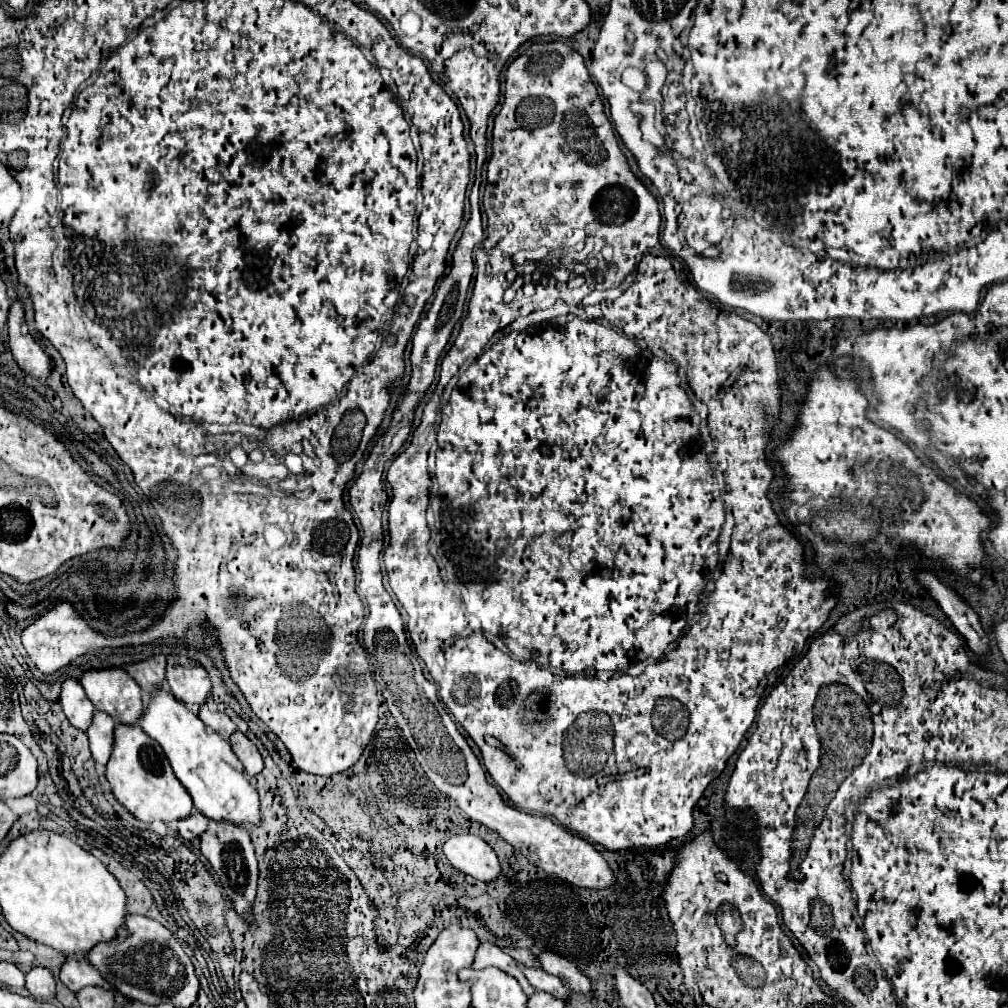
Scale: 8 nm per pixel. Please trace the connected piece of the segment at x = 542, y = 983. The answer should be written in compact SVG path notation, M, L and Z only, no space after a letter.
M524 969L524 975L528 979L528 983L534 987L534 989L540 989L540 991L546 991L550 995L556 995L558 999L562 999L564 1003L570 1001L570 995L572 991L554 975L542 971L542 969Z

